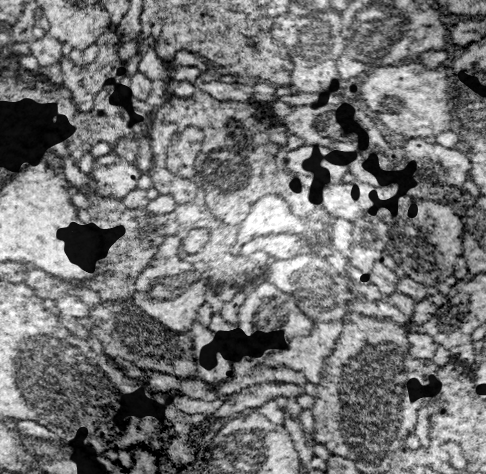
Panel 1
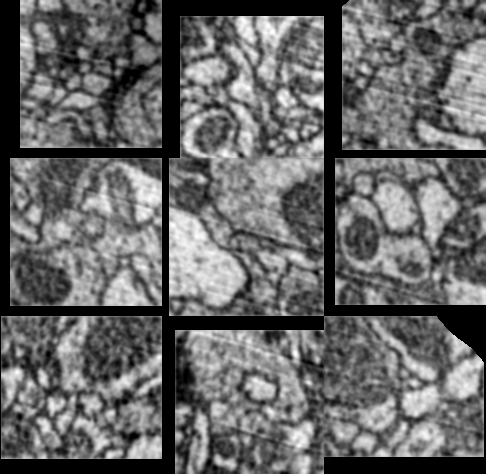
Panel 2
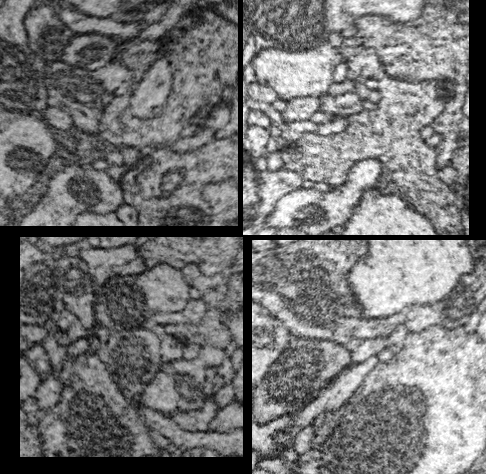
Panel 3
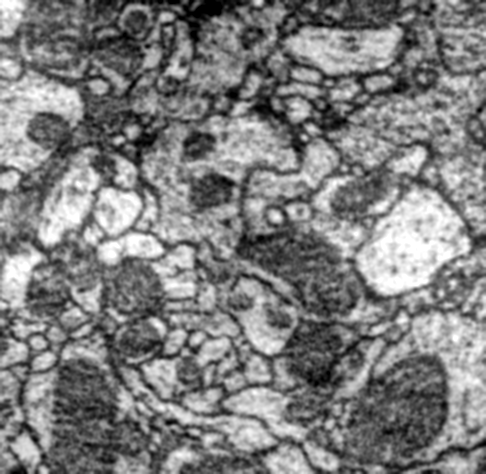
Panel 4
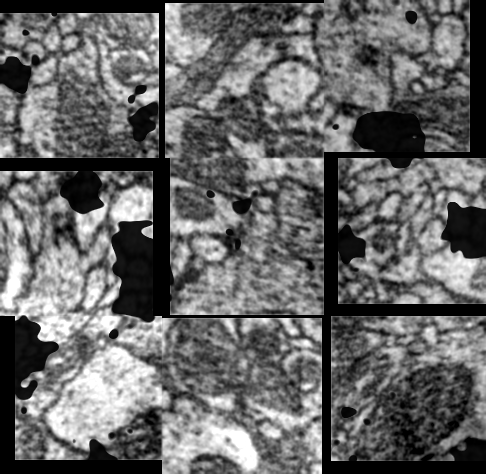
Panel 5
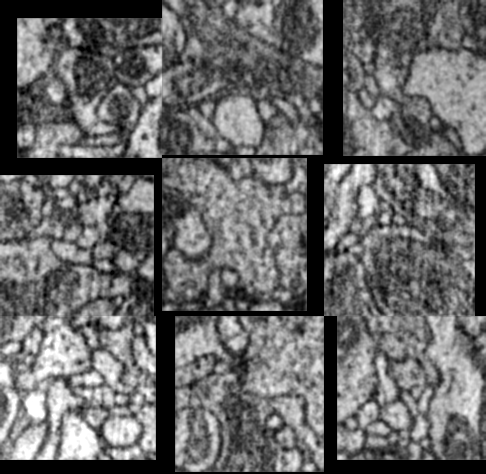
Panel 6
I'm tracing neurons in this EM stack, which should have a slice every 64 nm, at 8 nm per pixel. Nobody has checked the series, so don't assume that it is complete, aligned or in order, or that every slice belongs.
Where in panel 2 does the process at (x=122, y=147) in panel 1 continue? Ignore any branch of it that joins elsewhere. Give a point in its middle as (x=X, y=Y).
(x=146, y=53)

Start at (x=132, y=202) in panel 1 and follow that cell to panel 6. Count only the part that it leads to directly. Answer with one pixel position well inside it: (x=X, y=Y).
(x=284, y=437)

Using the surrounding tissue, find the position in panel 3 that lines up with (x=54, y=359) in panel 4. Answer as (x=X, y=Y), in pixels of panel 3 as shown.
(x=58, y=386)

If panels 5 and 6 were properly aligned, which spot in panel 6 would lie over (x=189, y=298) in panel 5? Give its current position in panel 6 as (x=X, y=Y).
(x=196, y=164)

